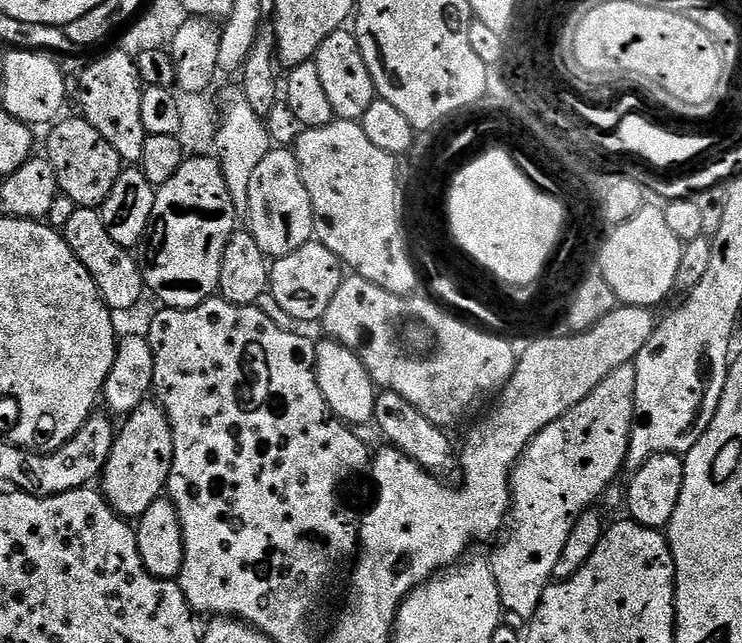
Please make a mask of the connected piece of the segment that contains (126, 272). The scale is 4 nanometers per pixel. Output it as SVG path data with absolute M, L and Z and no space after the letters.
M77 208L70 222L66 222L62 235L70 250L74 250L78 262L90 270L98 290L113 313L130 311L139 302L140 295L145 295L144 276L140 273L137 257L110 238L110 230L106 230L103 215L97 209Z

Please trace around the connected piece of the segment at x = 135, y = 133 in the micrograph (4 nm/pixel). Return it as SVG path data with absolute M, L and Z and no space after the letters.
M119 50L100 56L80 76L80 104L85 120L118 150L121 161L139 165L145 131L142 126L142 87L136 58Z

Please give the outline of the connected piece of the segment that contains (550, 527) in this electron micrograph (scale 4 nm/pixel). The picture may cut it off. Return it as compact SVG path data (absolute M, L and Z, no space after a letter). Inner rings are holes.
M623 364L604 379L586 399L578 402L578 406L574 406L562 418L550 422L550 426L533 436L527 450L512 469L510 527L503 533L499 541L501 544L490 555L494 582L498 582L500 607L505 613L513 612L514 615L521 616L521 621L527 622L538 610L542 594L553 583L554 566L558 566L562 550L566 550L566 540L574 530L576 519L589 511L595 505L592 503L599 501L617 483L616 475L620 471L625 471L632 422L637 411L636 369L632 364Z

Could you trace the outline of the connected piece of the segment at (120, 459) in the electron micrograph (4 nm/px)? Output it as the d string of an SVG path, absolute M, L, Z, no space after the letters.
M152 398L137 406L123 422L115 433L110 458L104 464L102 491L108 505L119 516L138 518L165 495L174 458L172 427L164 407Z

